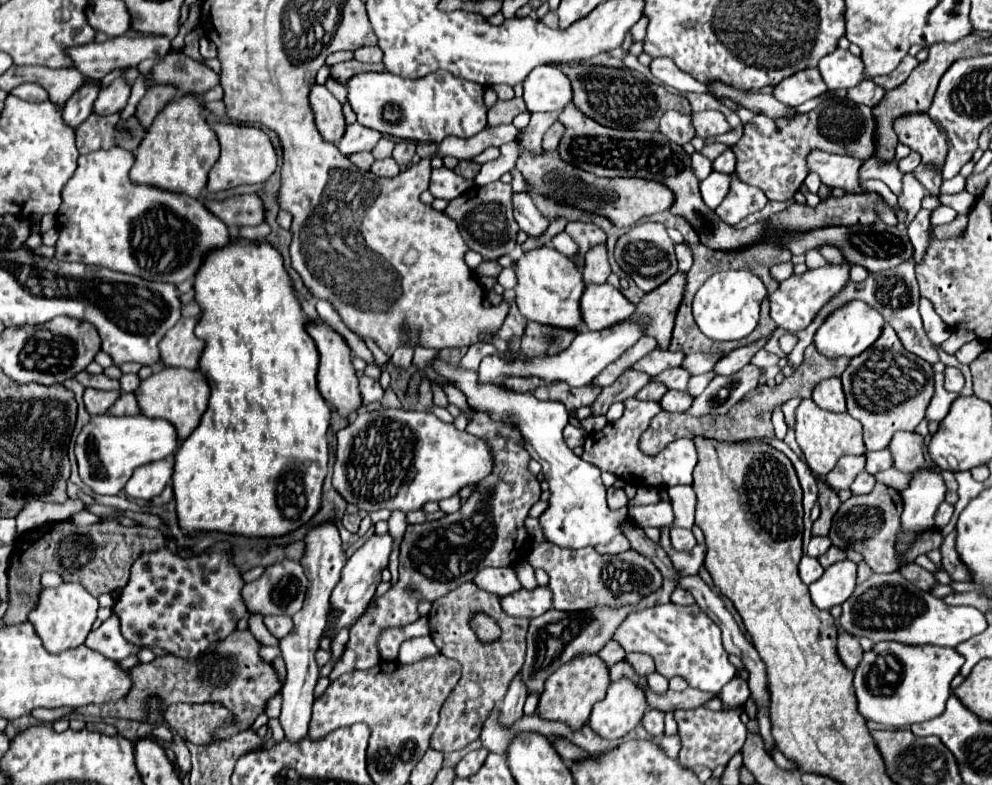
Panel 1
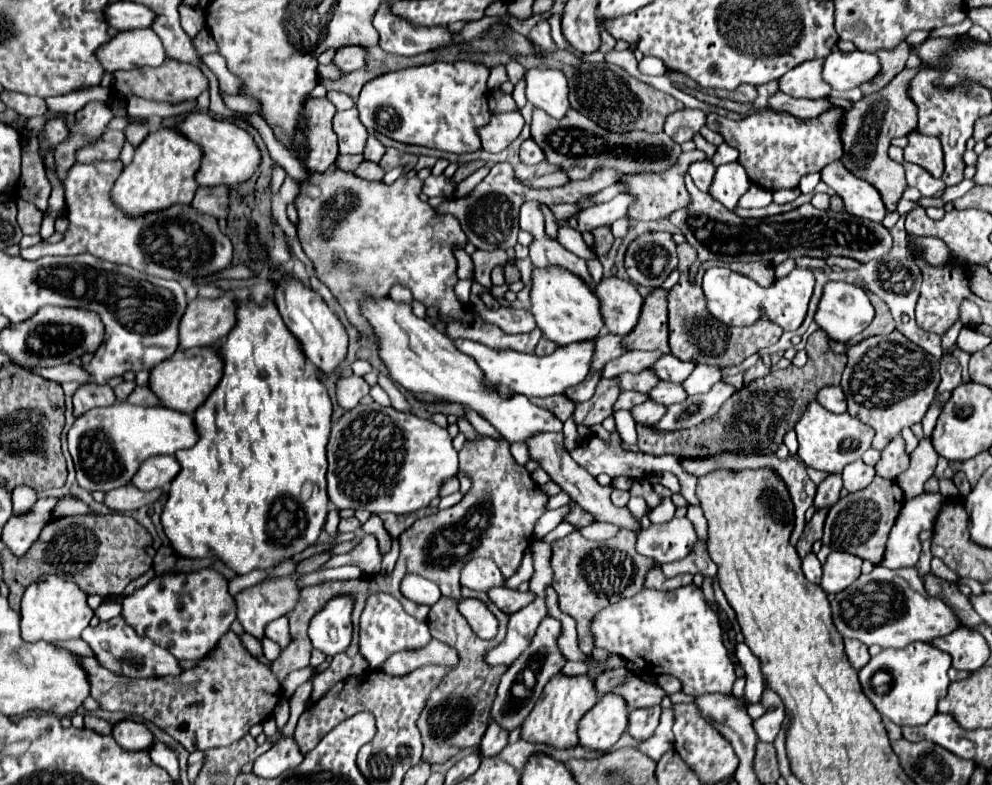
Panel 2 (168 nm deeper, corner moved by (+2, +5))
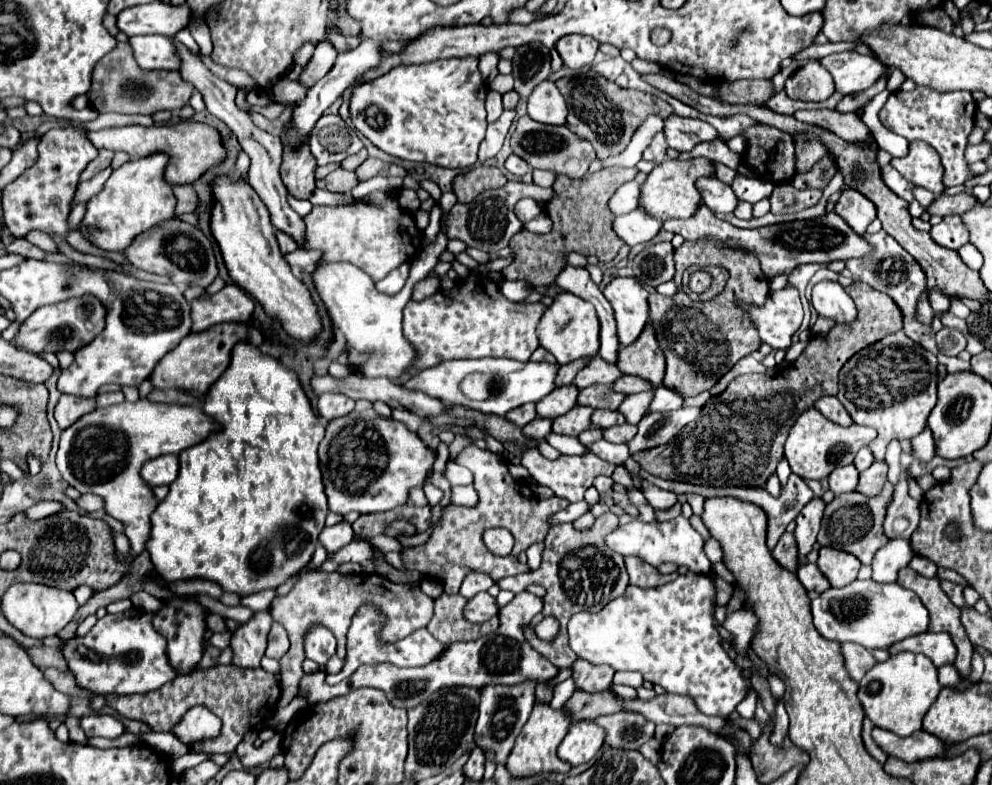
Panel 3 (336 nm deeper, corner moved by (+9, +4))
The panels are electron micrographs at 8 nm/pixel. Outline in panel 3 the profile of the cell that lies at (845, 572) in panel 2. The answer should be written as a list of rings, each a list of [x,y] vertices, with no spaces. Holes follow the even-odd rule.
[[[823,547],[819,551],[817,567],[829,579],[831,587],[843,587],[843,585],[849,585],[851,581],[857,579],[857,571],[861,567],[861,561],[857,557],[853,557],[851,553]]]

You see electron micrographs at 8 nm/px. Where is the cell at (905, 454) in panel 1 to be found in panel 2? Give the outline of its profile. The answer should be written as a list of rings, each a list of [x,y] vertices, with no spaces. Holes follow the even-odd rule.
[[[896,436],[882,452],[882,458],[876,462],[874,470],[876,470],[876,476],[896,480],[908,468],[908,464],[910,464],[910,458],[904,452],[904,440],[902,436]]]

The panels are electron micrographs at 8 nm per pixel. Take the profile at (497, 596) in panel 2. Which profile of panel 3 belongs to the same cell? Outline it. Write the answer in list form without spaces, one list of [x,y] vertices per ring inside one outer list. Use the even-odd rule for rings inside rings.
[[[487,591],[477,593],[473,599],[469,599],[469,603],[467,603],[467,607],[465,607],[465,619],[473,621],[473,623],[489,621],[489,619],[495,617],[497,613],[499,613],[497,599],[491,597]]]

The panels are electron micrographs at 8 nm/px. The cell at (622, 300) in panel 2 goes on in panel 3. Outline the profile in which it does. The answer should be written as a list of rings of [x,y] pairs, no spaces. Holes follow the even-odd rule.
[[[613,277],[611,283],[605,285],[603,295],[615,311],[619,343],[627,347],[637,339],[649,319],[649,293],[643,289],[641,283],[637,283],[637,279]]]

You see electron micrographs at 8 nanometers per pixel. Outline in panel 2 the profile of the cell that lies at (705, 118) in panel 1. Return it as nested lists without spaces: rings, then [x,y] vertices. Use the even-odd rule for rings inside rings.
[[[832,108],[812,120],[800,120],[790,114],[774,114],[772,110],[746,116],[744,120],[722,120],[720,116],[710,114],[708,128],[722,134],[724,142],[740,152],[738,162],[748,170],[754,184],[774,192],[782,188],[798,188],[802,176],[820,172],[828,162],[842,158],[838,128],[842,116],[842,108]]]

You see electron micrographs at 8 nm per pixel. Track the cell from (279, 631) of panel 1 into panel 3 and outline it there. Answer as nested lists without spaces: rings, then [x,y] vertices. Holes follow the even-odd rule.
[[[273,623],[269,631],[269,643],[267,643],[265,655],[273,659],[281,659],[287,651],[289,651],[289,639],[285,635],[285,629],[279,623]]]

